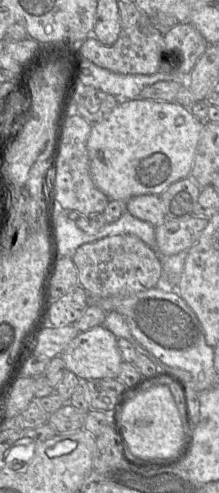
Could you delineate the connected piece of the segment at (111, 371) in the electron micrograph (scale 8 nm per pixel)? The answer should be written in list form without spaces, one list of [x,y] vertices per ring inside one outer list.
[[[103,325],[80,332],[58,356],[81,380],[116,379],[123,362],[117,337]]]

